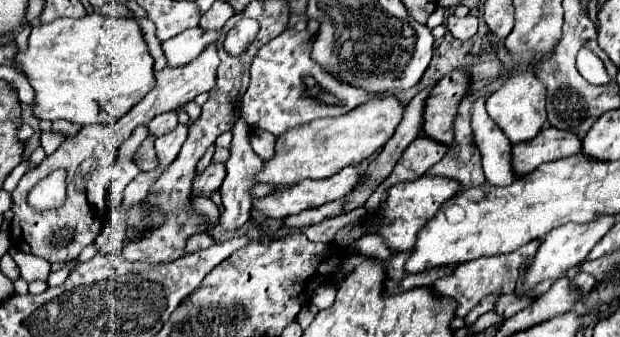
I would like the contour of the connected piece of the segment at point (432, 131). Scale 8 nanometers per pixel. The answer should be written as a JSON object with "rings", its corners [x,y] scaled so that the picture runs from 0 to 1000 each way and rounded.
{"rings":[[[732,208],[703,243],[684,309],[687,320],[681,356],[681,398],[687,409],[726,433],[726,421],[732,415],[729,356],[739,326],[739,303],[745,303],[755,255],[758,231],[748,208]]]}

